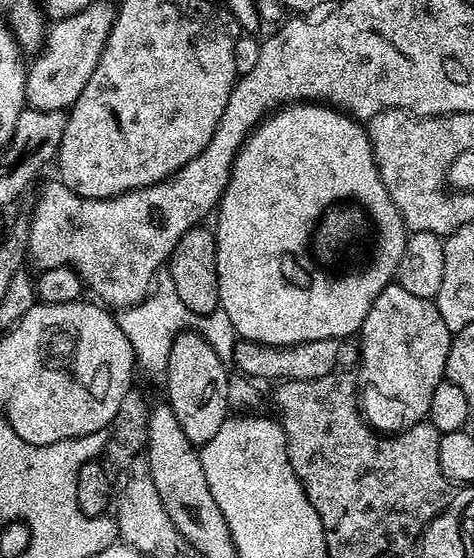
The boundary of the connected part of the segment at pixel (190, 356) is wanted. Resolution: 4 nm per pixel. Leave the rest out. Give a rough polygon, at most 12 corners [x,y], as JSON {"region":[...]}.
{"region":[[197,333],[172,344],[165,397],[201,448],[228,416],[227,365]]}

